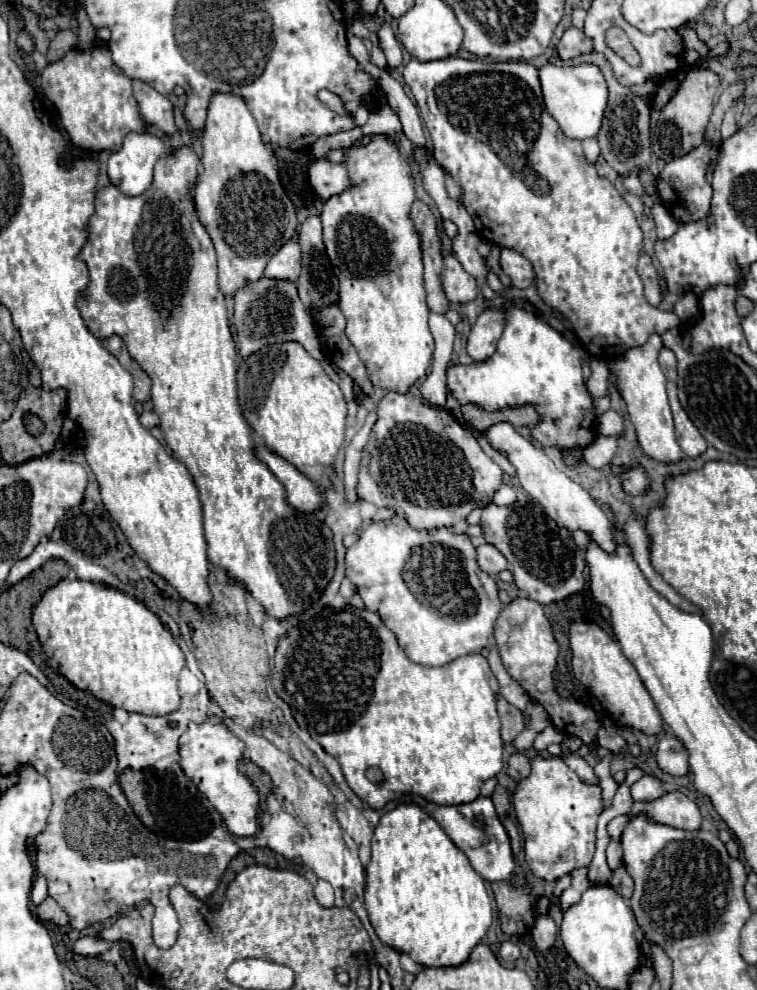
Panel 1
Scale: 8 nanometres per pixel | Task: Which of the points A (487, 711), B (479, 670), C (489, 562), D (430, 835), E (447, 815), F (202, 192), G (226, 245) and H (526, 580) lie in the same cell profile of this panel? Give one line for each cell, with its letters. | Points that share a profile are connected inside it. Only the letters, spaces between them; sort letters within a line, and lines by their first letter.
A B
C
D
E
F G
H

